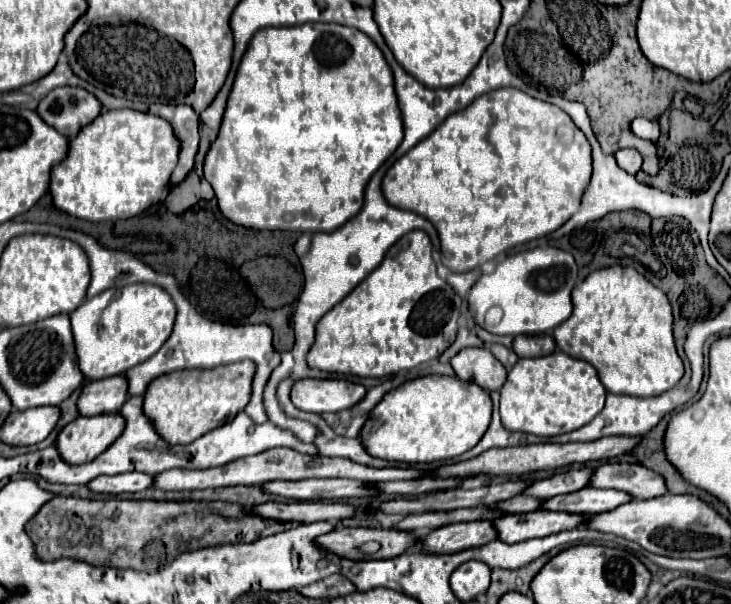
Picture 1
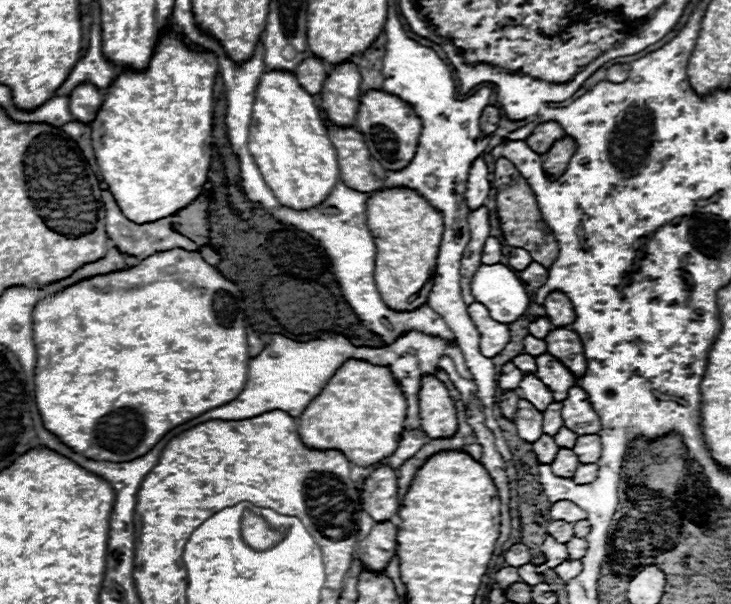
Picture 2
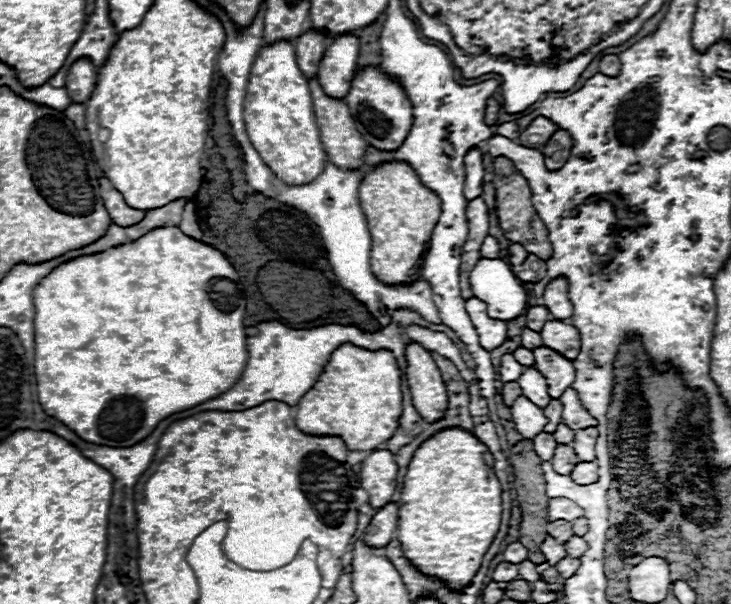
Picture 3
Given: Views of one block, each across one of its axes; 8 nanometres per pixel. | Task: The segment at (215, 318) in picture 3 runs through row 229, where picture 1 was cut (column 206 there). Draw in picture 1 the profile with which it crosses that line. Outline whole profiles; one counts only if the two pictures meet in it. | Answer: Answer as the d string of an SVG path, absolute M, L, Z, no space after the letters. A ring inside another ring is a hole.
M302 24L288 28L264 28L256 32L244 60L240 62L228 108L224 112L224 126L220 126L218 138L206 154L204 162L204 178L212 184L218 206L222 214L234 224L244 224L246 228L260 230L292 230L292 232L334 232L344 226L352 216L356 216L364 204L364 190L372 174L388 160L388 156L402 144L404 140L404 122L402 112L396 100L394 90L394 74L380 52L380 48L360 30L342 26L342 24Z

